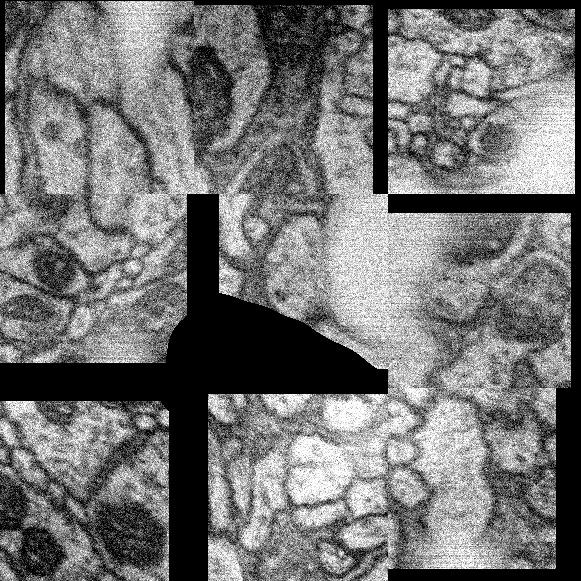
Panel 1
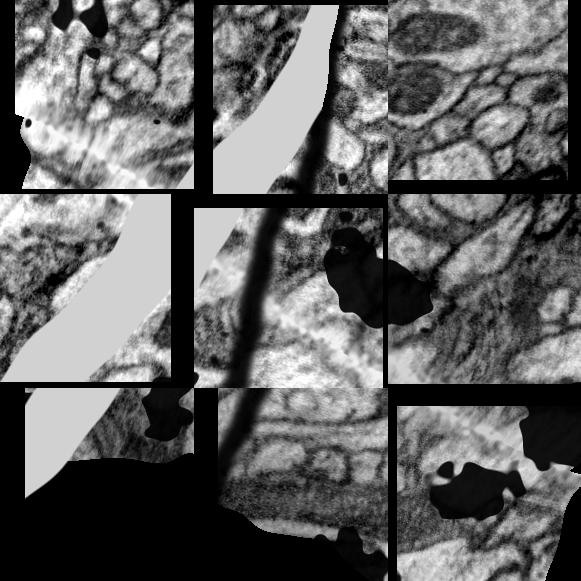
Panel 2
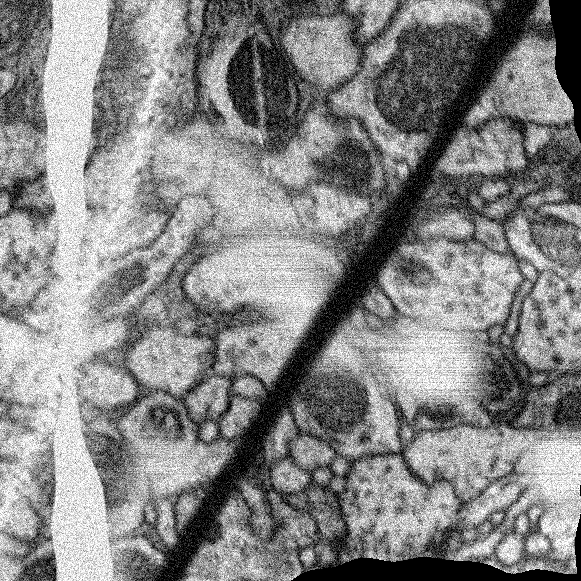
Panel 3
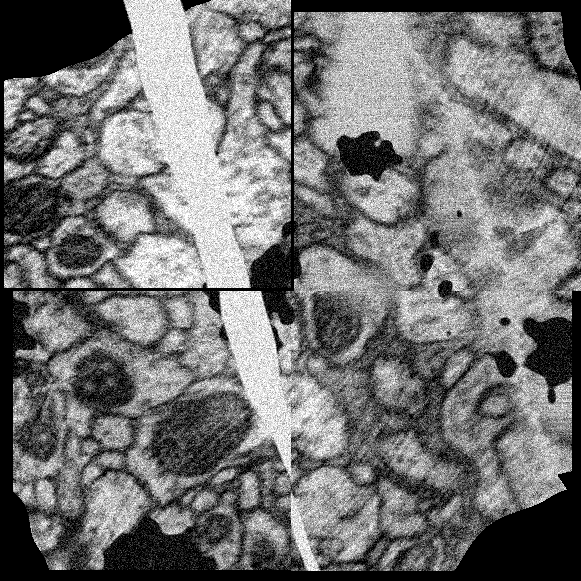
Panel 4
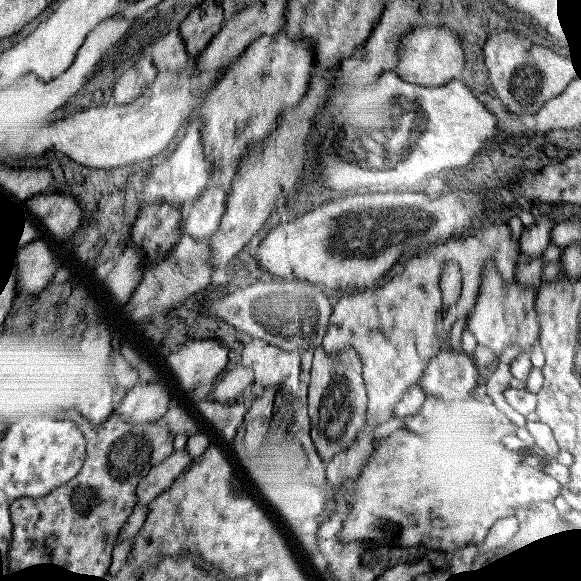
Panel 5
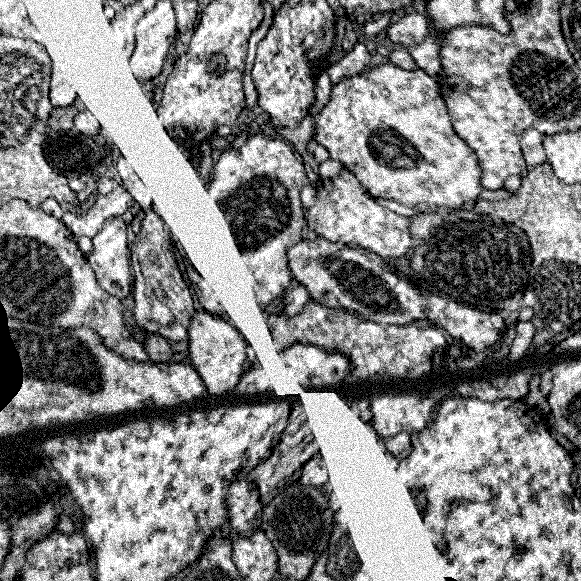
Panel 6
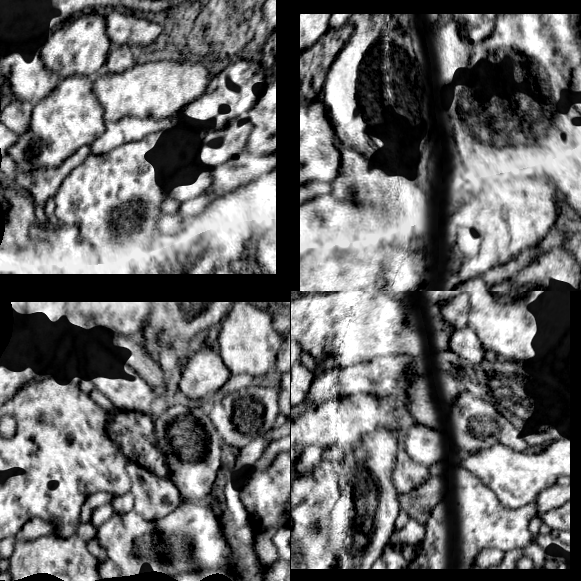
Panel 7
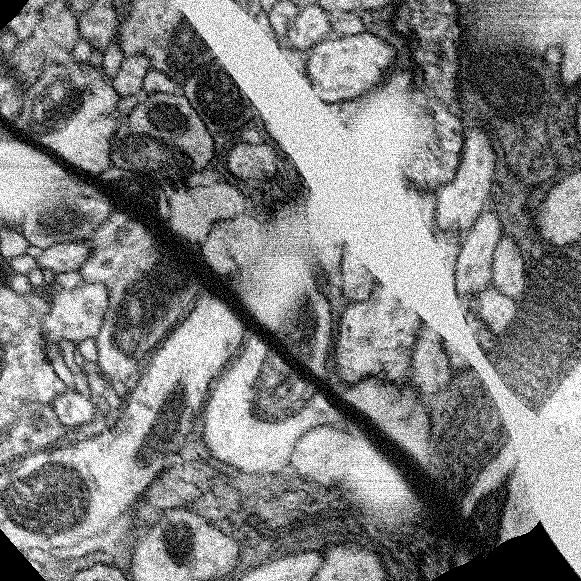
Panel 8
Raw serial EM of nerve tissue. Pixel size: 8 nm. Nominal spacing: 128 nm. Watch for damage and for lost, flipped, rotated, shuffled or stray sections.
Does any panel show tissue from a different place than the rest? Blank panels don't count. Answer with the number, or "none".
6

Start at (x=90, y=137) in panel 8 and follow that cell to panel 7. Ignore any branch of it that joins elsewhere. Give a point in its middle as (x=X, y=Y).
(x=516, y=475)

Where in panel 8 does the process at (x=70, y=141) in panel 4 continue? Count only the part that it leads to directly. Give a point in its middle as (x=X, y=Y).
(x=310, y=25)

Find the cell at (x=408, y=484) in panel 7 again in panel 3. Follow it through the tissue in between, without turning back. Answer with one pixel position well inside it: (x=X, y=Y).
(x=287, y=478)

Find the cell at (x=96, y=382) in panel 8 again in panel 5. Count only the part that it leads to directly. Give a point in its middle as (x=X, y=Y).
(x=572, y=231)

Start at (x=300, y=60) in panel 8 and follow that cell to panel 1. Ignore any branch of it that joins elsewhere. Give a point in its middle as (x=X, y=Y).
(x=372, y=466)

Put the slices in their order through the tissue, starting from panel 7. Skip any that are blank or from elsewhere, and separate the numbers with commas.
7, 3, 4, 1, 5, 2, 8

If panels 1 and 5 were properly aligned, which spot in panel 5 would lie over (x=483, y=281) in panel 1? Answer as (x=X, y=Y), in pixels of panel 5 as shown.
(x=293, y=273)

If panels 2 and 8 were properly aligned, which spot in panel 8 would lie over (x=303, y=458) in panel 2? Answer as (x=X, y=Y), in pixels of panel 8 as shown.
(x=445, y=396)

